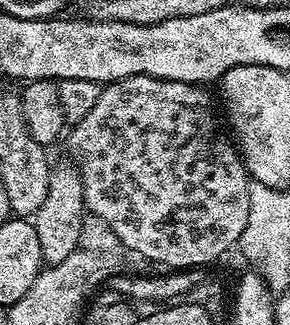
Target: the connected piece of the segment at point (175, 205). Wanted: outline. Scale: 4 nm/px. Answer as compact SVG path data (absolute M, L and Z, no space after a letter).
M132 76L131 78L123 78L115 81L114 84L104 85L95 106L91 106L91 110L87 110L85 117L76 121L67 132L71 154L69 156L81 171L86 209L92 215L104 220L107 226L113 228L120 243L125 248L126 246L130 248L128 250L130 253L141 256L154 265L166 264L165 268L169 270L201 268L208 266L207 264L212 260L219 259L232 244L234 247L240 241L243 226L247 226L247 214L251 210L251 194L249 193L251 177L245 170L245 164L241 160L241 153L236 143L228 135L225 137L221 133L221 128L217 125L217 116L213 113L213 104L209 101L209 96L205 91L206 89L202 85L165 80L163 77Z

